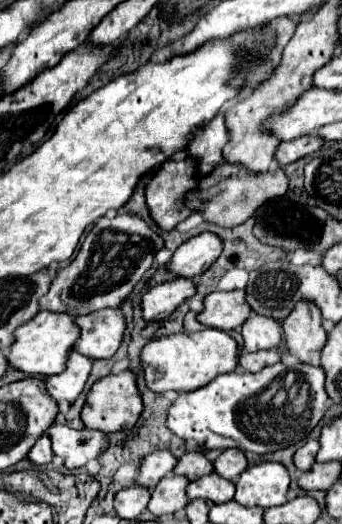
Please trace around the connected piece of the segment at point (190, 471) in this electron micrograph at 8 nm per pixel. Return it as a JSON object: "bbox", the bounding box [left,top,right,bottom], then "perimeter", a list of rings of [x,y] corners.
{"bbox":[174,453,212,481],"perimeter":[[[184,453],[178,459],[174,473],[188,477],[188,481],[196,481],[202,475],[212,473],[212,461],[208,461],[202,453]]]}

